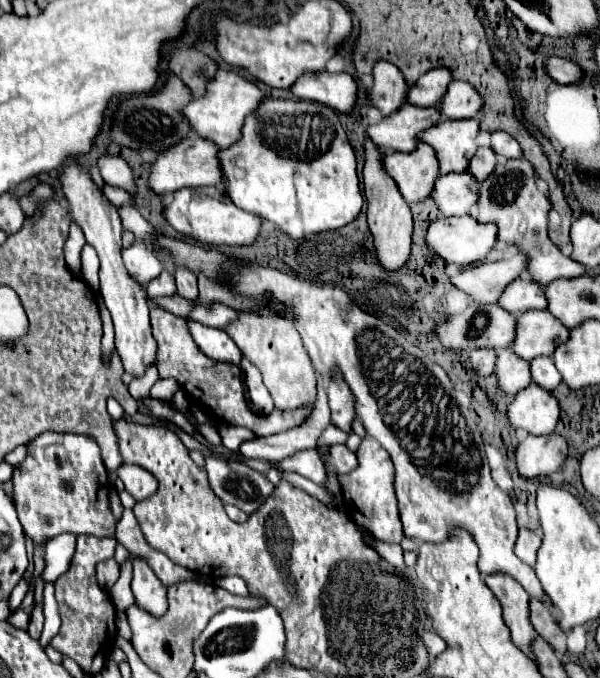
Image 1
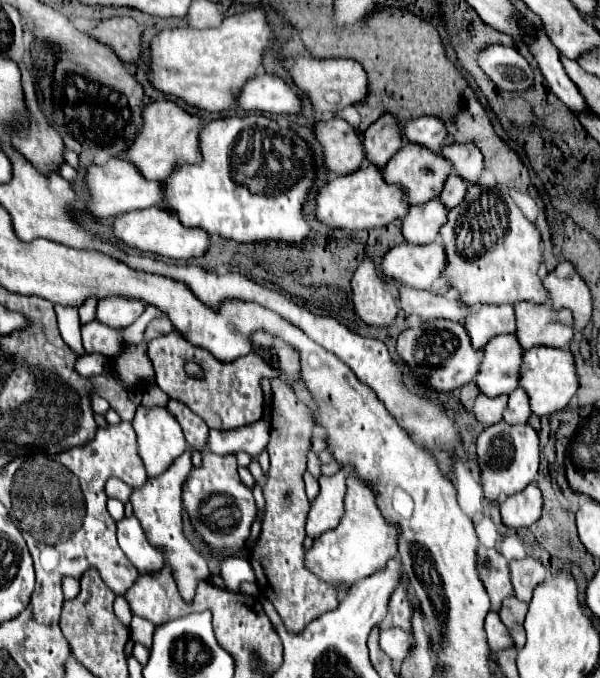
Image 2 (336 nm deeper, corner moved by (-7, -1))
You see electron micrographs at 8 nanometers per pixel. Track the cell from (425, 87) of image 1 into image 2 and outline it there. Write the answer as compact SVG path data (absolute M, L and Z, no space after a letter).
M385 115L379 121L375 121L363 133L363 149L367 161L383 169L387 161L395 155L395 151L399 151L403 145L403 139L399 135L401 135L401 125L397 125L395 117Z

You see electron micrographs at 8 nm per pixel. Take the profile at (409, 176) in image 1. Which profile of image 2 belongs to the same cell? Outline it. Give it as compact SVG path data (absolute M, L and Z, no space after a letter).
M361 165L355 173L339 177L331 175L327 185L323 185L315 195L315 217L327 229L347 229L347 231L365 231L375 227L385 227L395 219L407 215L407 203L403 189L399 185L389 185L383 181L381 169L377 165Z

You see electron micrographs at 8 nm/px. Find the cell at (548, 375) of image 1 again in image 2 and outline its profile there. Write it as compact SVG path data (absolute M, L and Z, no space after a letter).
M515 389L509 393L509 405L507 411L503 413L503 421L509 421L509 425L517 425L517 423L527 423L531 415L529 403L527 403L527 395L523 389Z

